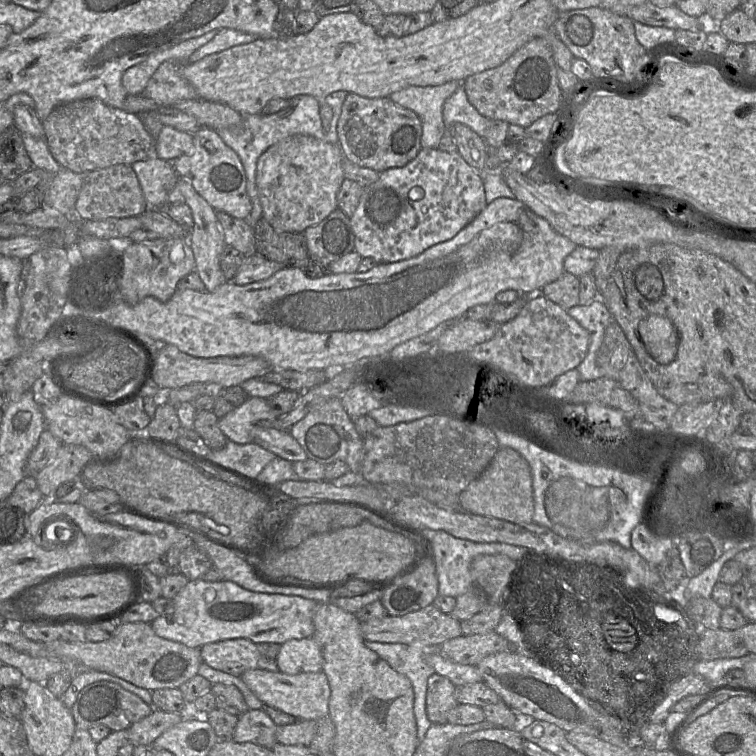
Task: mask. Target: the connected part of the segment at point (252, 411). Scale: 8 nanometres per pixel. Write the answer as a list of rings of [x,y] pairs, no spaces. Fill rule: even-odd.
[[[248,396],[243,404],[219,418],[218,426],[228,440],[246,444],[254,441],[257,428],[273,427],[276,418],[266,399]]]

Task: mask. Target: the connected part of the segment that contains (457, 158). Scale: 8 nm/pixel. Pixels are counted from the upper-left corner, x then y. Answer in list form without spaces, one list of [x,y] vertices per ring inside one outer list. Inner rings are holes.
[[[422,148],[416,158],[404,167],[390,168],[380,173],[378,180],[364,187],[358,206],[350,218],[355,236],[355,251],[363,258],[371,257],[377,263],[394,263],[415,257],[433,245],[452,239],[461,229],[469,224],[485,207],[486,195],[483,176],[474,170],[459,154],[459,152],[445,152],[437,148]]]

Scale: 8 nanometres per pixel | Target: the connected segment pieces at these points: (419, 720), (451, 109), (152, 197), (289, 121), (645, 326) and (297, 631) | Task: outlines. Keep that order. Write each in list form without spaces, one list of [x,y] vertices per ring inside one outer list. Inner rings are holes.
[[[365,640],[364,644],[387,661],[393,670],[405,675],[411,681],[414,692],[413,711],[417,727],[417,738],[420,743],[432,724],[426,714],[425,699],[427,680],[429,676],[435,673],[435,670],[425,662],[424,654],[428,650],[437,649],[438,646],[429,646],[422,641],[405,644]]]
[[[463,83],[458,87],[458,89],[445,101],[443,105],[443,119],[445,122],[445,125],[447,126],[447,133],[448,128],[452,126],[455,123],[461,123],[468,127],[470,127],[472,130],[474,130],[480,137],[485,138],[485,132],[488,128],[488,121],[492,119],[488,119],[481,115],[476,108],[468,101],[466,91],[464,89]]]
[[[152,156],[131,166],[139,180],[147,209],[158,209],[167,203],[185,203],[185,198],[178,189],[179,175],[171,161]]]
[[[336,91],[325,97],[325,103],[332,110],[332,119],[328,131],[325,131],[320,117],[317,99],[311,95],[298,95],[289,100],[289,106],[277,113],[264,115],[262,113],[243,115],[243,123],[235,128],[216,130],[223,142],[239,156],[246,174],[246,190],[252,204],[250,214],[244,219],[254,228],[263,217],[262,205],[256,186],[256,165],[261,154],[273,144],[293,135],[308,135],[322,141],[338,144],[337,124],[342,110],[342,104],[347,96],[346,91]]]
[[[650,315],[638,325],[639,334],[649,355],[659,364],[670,364],[678,352],[677,329],[670,319]]]
[[[195,579],[172,599],[173,613],[159,615],[151,627],[157,636],[189,648],[200,649],[204,644],[233,638],[282,644],[290,639],[313,636],[313,617],[318,604],[296,595],[251,591],[226,579],[218,582]]]

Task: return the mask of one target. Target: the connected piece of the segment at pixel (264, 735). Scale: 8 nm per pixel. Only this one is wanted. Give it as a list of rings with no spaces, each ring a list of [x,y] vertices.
[[[249,709],[238,718],[232,741],[252,742],[267,749],[277,744],[277,725],[262,709]]]

